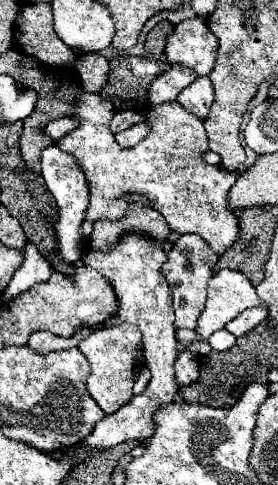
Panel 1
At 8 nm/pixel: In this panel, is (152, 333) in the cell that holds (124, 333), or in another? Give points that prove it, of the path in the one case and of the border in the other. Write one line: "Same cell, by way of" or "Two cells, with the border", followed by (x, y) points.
Two cells, with the border (107, 324), (119, 325), (127, 323), (139, 328), (142, 334), (141, 344), (146, 367)

